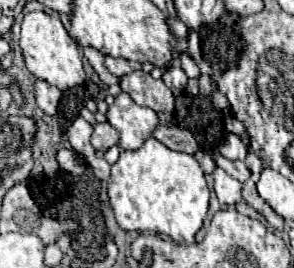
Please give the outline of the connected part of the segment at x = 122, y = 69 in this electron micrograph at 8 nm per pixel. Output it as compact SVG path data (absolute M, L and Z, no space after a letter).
M106 56L104 58L104 66L108 68L108 72L112 72L114 76L126 76L126 74L130 74L132 70L138 70L140 68L140 64L138 62L128 62L128 60L124 60L124 58L112 58L112 56Z

